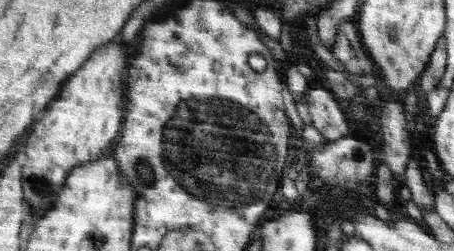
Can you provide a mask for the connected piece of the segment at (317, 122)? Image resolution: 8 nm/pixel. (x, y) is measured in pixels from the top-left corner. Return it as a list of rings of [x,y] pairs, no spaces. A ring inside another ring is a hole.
[[[321,87],[308,89],[304,94],[311,115],[313,130],[327,141],[341,140],[351,132],[351,126],[343,113],[343,105],[331,91]]]

